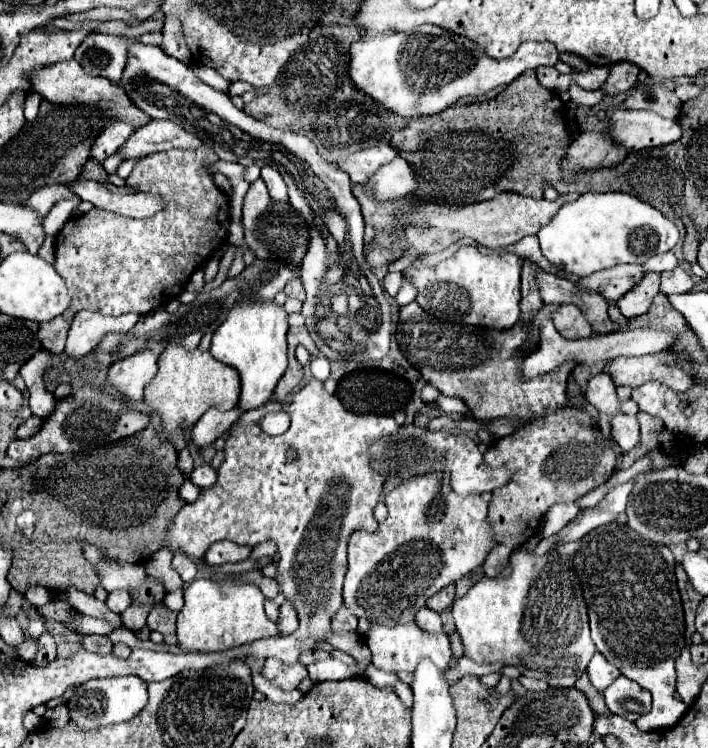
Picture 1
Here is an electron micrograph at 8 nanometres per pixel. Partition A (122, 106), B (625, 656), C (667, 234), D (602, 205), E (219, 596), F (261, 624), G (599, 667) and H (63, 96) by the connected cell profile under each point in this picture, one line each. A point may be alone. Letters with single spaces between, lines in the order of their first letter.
A H
B
C D
E F
G

